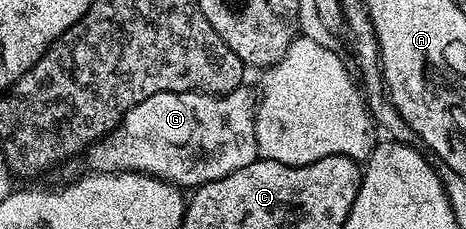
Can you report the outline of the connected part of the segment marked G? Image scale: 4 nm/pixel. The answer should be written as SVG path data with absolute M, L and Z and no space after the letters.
M248 86L235 88L233 92L227 92L225 96L211 96L208 92L163 92L146 98L146 102L138 102L120 119L114 131L101 138L97 144L93 144L86 153L89 169L92 172L145 172L148 176L156 176L159 180L169 180L171 184L184 190L195 190L206 182L214 182L226 178L234 170L242 170L242 166L250 166L250 162L258 159L260 151L256 141L256 106L258 103L257 93L252 93Z

